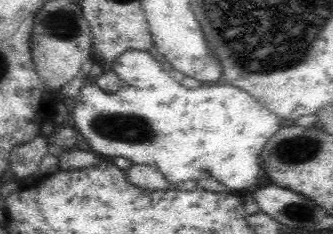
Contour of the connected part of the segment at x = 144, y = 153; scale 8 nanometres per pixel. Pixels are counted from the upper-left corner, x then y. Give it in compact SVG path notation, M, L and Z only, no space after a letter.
M133 50L121 54L114 62L114 66L121 72L123 79L122 86L115 92L115 94L109 94L104 92L99 86L96 86L92 80L87 80L85 86L81 90L81 94L74 97L76 102L75 108L72 110L73 126L81 132L83 138L87 140L91 151L101 158L113 158L123 157L131 161L131 165L147 165L153 166L155 169L159 169L159 172L163 174L169 186L181 186L184 182L192 180L198 182L199 180L213 178L219 182L222 182L227 186L227 190L231 193L237 192L237 190L245 190L245 188L251 188L253 184L259 182L259 170L261 170L262 161L261 154L267 141L284 125L277 115L269 112L268 108L265 108L255 97L252 97L247 92L239 90L239 88L233 88L233 86L207 86L207 84L201 84L199 88L186 88L173 80L169 76L169 72L165 72L161 67L161 64L150 54L149 51Z

